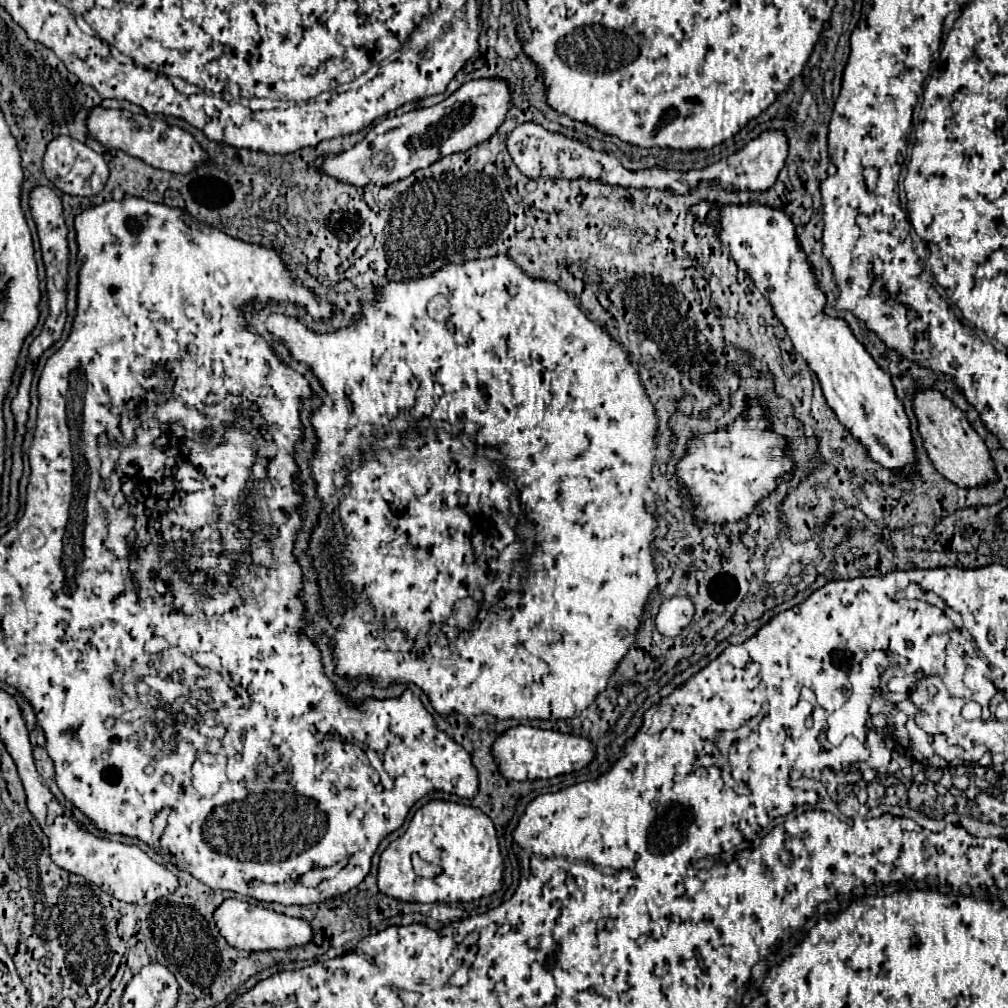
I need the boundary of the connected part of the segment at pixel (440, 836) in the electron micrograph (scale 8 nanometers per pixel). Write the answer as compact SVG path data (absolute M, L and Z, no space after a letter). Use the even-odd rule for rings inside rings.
M434 799L422 805L402 837L394 839L380 855L378 889L380 893L418 903L454 903L472 901L492 895L502 887L504 861L498 847L496 829L486 813L470 805L458 805L444 799ZM412 853L418 853L426 863L438 865L440 873L434 879L420 877L412 869Z

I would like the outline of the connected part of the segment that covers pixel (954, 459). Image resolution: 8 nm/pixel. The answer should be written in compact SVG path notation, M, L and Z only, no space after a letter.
M918 389L912 399L912 409L918 419L918 431L924 441L924 449L938 469L948 481L956 485L984 485L984 481L996 481L996 469L990 459L988 447L982 437L972 429L964 411L960 411L948 397L944 397L938 389Z

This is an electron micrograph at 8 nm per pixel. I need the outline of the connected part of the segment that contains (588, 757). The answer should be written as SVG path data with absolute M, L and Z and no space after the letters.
M516 725L504 731L500 737L496 737L492 745L492 757L498 765L498 771L506 779L514 779L514 781L550 779L586 767L594 757L594 745L584 737L564 735L558 731L538 729L530 725Z

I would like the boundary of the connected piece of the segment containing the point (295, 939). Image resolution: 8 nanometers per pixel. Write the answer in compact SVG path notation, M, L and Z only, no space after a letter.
M226 899L214 911L218 933L236 949L244 951L272 951L296 945L306 945L312 939L312 927L304 919L294 919L260 905L250 905L242 899Z

